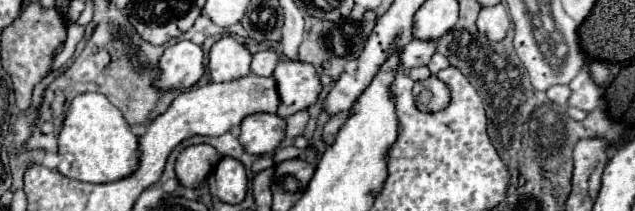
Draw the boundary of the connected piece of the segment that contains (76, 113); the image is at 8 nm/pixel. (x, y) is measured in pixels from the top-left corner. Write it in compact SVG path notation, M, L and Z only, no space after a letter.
M102 93L76 95L64 115L64 125L60 127L60 133L58 133L58 157L60 157L58 171L70 179L88 181L88 183L118 181L122 177L128 177L138 167L136 135L128 129L128 123L124 121L122 113L108 101L106 95Z

